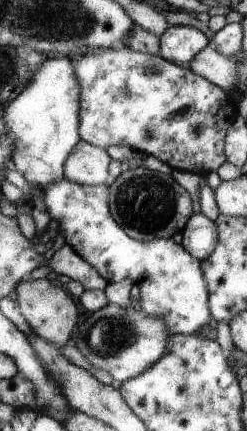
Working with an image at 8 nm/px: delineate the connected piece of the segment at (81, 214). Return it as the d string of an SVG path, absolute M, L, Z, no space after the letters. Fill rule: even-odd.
M64 175L62 181L51 184L42 199L50 219L59 223L57 233L63 233L67 244L99 272L108 283L131 278L139 283L140 303L149 314L163 319L171 334L197 335L212 316L209 287L199 259L173 239L154 239L144 244L127 235L110 214L108 206L110 186L84 186Z

